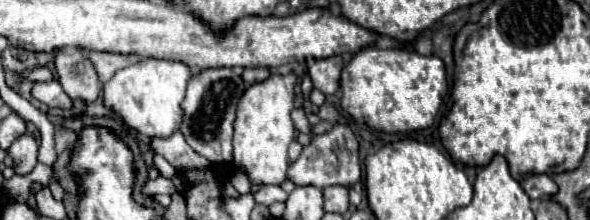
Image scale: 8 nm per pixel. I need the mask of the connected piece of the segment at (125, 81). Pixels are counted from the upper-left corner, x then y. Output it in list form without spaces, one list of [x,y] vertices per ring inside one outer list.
[[[145,59],[119,69],[113,79],[103,85],[103,103],[137,133],[147,137],[169,137],[183,121],[183,111],[179,105],[185,97],[185,85],[191,75],[191,69],[183,63]]]

